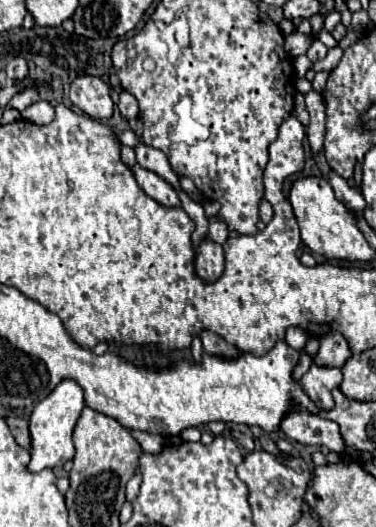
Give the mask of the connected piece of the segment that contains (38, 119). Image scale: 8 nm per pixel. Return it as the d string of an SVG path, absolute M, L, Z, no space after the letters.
M40 100L32 106L28 106L24 112L22 112L22 118L24 120L30 120L34 124L48 124L52 118L54 118L54 108L50 102L46 100Z

